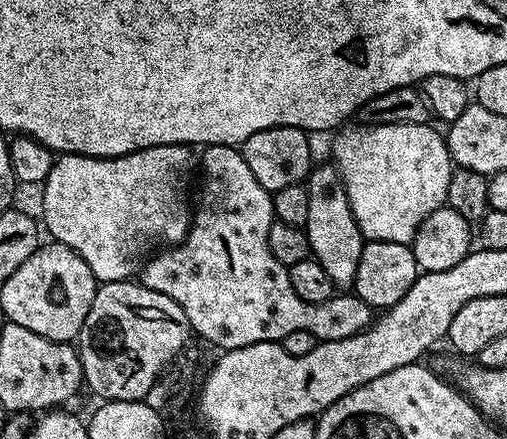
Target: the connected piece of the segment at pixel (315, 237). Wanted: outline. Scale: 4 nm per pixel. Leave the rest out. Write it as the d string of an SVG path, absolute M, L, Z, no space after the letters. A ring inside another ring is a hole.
M331 163L316 164L305 182L305 188L309 199L309 215L305 232L311 248L310 256L317 263L321 263L321 267L325 267L325 272L329 274L329 279L333 279L336 287L354 286L357 263L361 263L365 238L351 210L338 168Z

